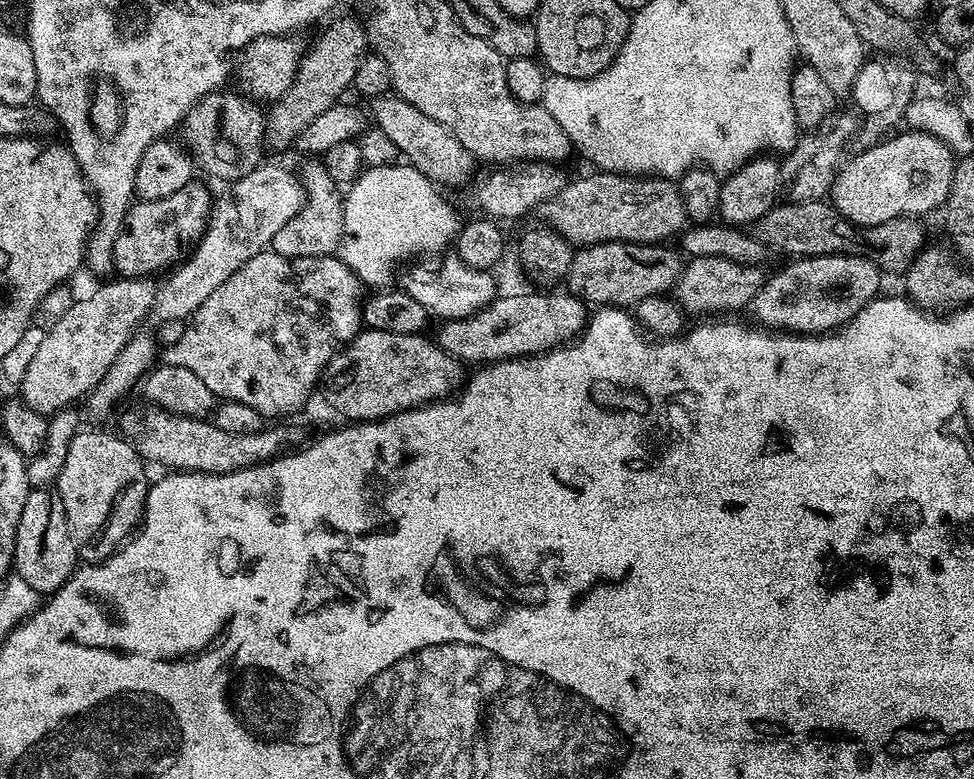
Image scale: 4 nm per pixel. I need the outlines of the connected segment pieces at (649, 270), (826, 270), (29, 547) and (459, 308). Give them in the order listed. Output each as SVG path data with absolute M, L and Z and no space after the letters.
M622 240L581 247L570 262L566 277L567 291L588 306L631 309L644 298L667 293L680 279L681 253L675 247L668 247L672 246L625 244Z
M852 253L807 256L788 264L765 281L749 304L749 313L761 327L801 335L828 334L856 317L881 291L882 273L864 256Z
M33 487L26 498L22 518L16 531L15 575L21 576L41 594L57 592L71 578L78 567L76 543L66 522L62 498L55 490Z
M448 254L441 268L435 268L432 264L415 264L404 276L403 291L408 292L410 298L414 298L414 302L420 303L433 317L440 316L441 321L472 316L497 299L493 273L466 266L466 262L459 260L455 254Z

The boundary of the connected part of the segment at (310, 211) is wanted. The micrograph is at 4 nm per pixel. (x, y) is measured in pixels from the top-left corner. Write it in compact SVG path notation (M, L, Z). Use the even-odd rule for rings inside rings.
M312 163L316 164L308 164L298 172L306 193L304 208L294 218L290 218L290 222L286 222L286 226L282 226L282 230L278 230L278 234L274 234L270 245L271 251L282 254L286 258L330 256L340 246L344 201L334 178L330 178L330 174L326 174L323 163Z

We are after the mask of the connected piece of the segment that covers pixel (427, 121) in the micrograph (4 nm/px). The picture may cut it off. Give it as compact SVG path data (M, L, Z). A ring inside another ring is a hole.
M395 94L375 97L371 104L371 123L394 142L399 155L427 180L440 186L449 184L450 187L456 188L459 184L467 185L473 179L472 171L478 167L477 161L465 150L462 142L458 142L458 138L454 138L454 134L450 134L446 126L434 122L430 114L422 114L418 106L410 106L410 102Z

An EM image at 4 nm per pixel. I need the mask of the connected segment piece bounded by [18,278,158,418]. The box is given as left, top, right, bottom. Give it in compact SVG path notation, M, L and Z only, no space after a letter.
M115 279L104 282L109 282L109 284L102 285L97 292L92 292L89 296L76 298L70 310L67 310L66 314L51 329L45 331L42 347L34 354L30 366L26 366L26 374L18 385L18 391L21 392L19 395L25 403L44 417L48 418L53 413L75 405L77 403L75 400L83 401L92 389L100 384L112 363L118 358L120 351L126 346L128 339L132 337L133 332L143 325L140 323L153 311L158 287L155 279Z

